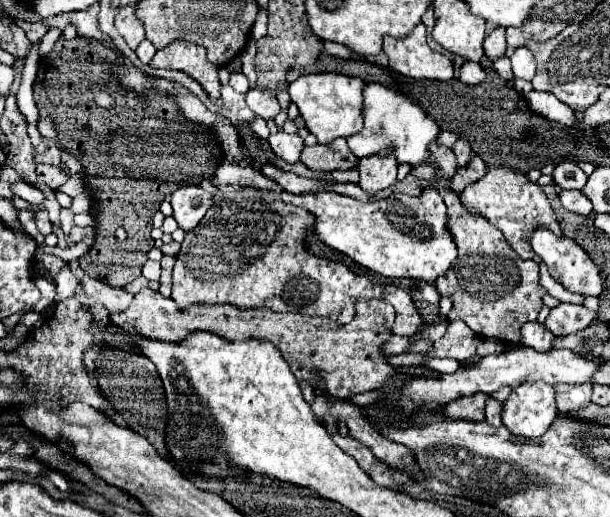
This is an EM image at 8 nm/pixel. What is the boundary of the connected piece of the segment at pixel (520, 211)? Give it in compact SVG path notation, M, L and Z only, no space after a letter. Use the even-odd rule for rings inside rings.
M490 167L484 179L472 183L470 187L466 187L462 191L460 201L468 211L472 209L476 215L482 215L484 219L488 219L488 223L492 223L496 229L500 229L504 233L506 241L510 243L510 247L522 259L534 257L534 251L530 247L530 235L538 227L546 227L548 231L554 231L556 235L562 233L542 187L528 181L526 175L518 175L510 169L506 171L506 167Z

